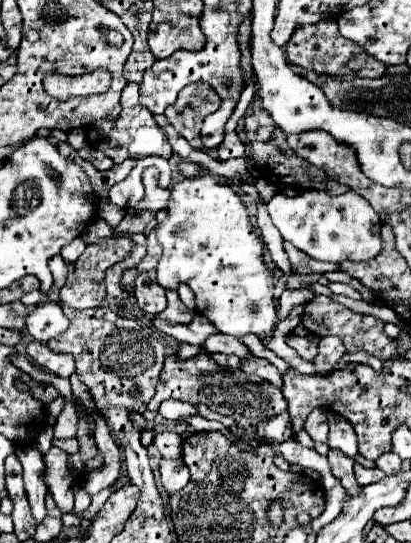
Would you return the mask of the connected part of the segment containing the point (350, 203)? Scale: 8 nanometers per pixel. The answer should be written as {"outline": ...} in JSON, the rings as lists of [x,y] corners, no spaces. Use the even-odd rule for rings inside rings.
{"outline":[[[305,191],[295,197],[277,193],[267,203],[267,209],[283,239],[291,241],[297,249],[305,251],[317,261],[369,261],[373,255],[377,255],[377,251],[381,251],[381,221],[377,219],[377,213],[369,201],[357,193],[349,191],[339,197],[319,191]],[[309,235],[315,239],[315,243],[307,243]]]}

